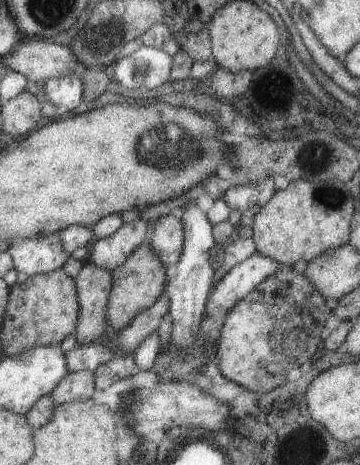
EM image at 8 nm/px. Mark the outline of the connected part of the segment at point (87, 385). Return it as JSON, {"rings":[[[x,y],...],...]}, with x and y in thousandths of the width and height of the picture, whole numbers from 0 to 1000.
{"rings":[[[228,796],[189,800],[189,806],[142,841],[136,854],[153,871],[161,871],[206,862],[239,862],[239,858],[256,856],[261,843],[258,798]]]}

